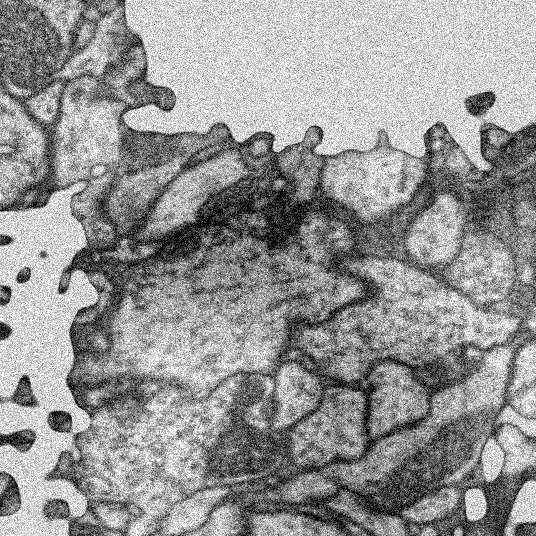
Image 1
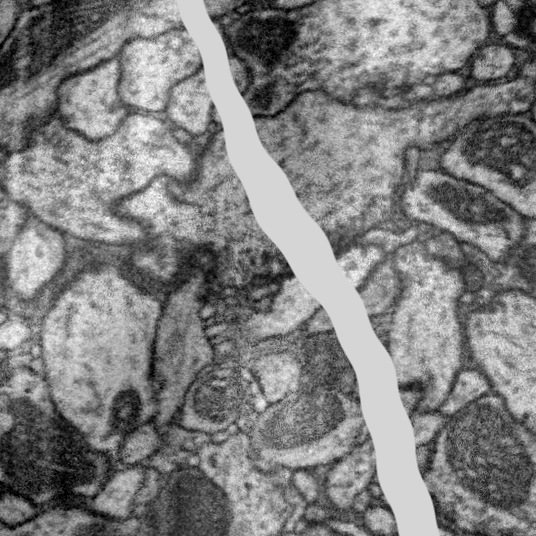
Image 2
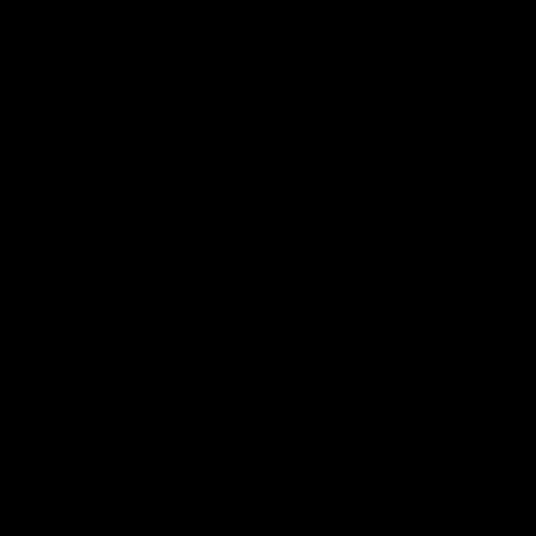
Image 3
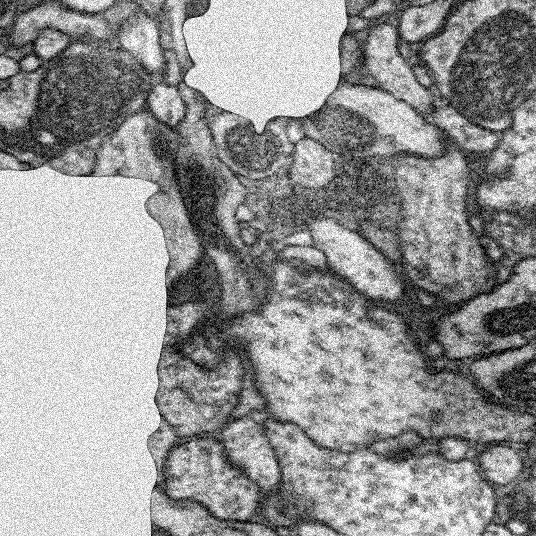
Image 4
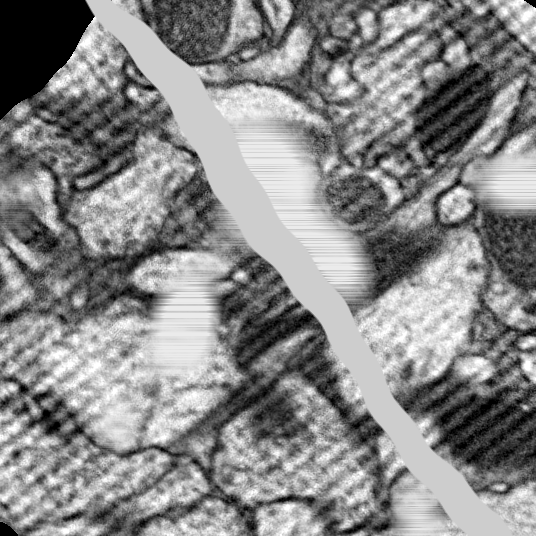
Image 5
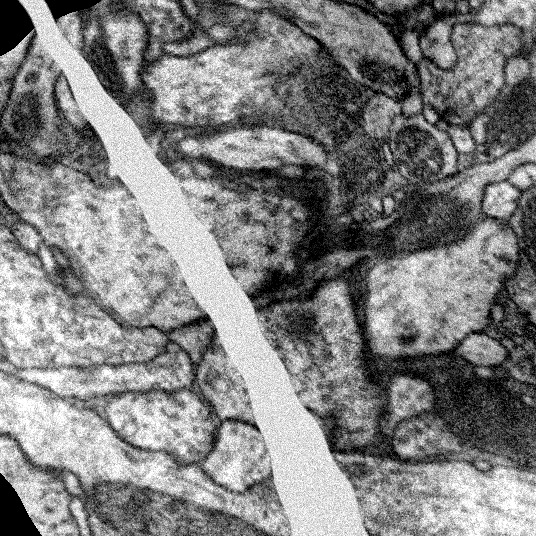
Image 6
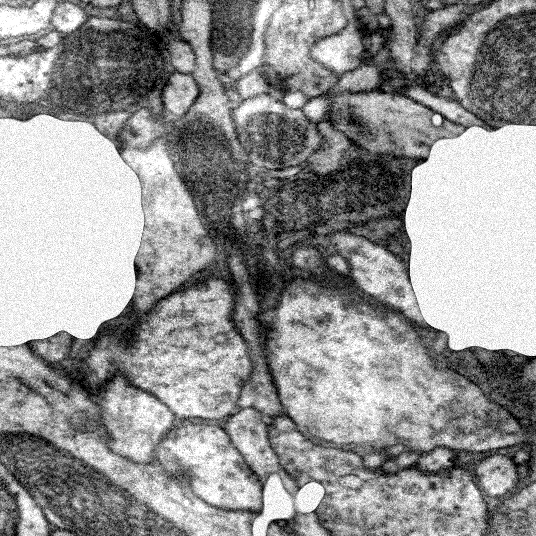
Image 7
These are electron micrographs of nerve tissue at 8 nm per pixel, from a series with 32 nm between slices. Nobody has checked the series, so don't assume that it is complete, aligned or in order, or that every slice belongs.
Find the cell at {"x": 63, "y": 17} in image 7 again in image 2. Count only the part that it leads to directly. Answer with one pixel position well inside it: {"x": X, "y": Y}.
{"x": 10, "y": 507}

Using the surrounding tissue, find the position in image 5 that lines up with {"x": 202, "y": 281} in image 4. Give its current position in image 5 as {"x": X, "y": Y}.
{"x": 312, "y": 361}

